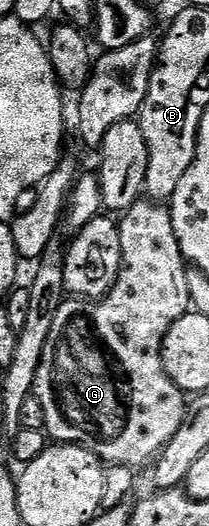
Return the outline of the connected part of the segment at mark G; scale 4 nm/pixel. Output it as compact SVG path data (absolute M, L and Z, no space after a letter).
M142 200L136 202L127 211L124 217L120 219L119 225L121 227L121 239L123 240L123 260L121 261L121 271L117 277L115 288L111 288L109 295L100 300L70 297L62 304L55 316L55 324L51 324L51 336L47 340L47 348L43 348L43 360L39 364L39 372L35 376L33 389L39 404L43 404L44 431L54 443L87 448L91 452L95 452L95 456L99 456L102 462L109 466L125 465L140 468L139 466L145 465L148 467L171 438L175 436L175 432L179 432L179 428L185 423L187 395L171 380L171 376L167 376L167 372L163 368L161 345L171 328L171 324L175 324L175 320L179 320L184 314L190 313L191 307L189 293L187 292L187 263L185 257L181 254L179 240L175 236L175 228L168 209L156 201Z

